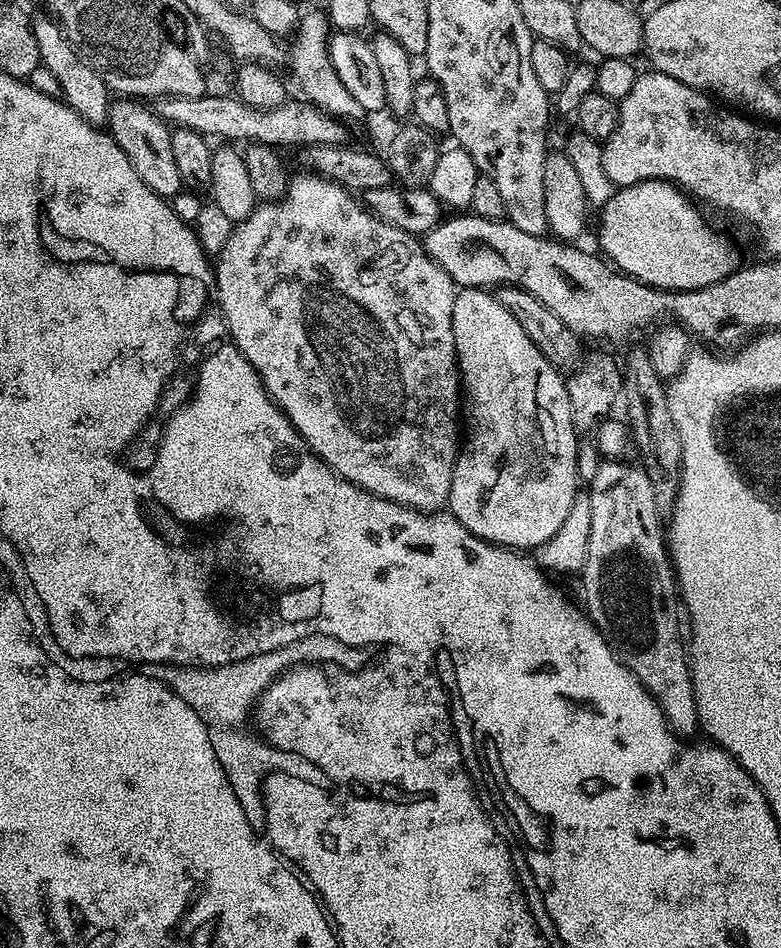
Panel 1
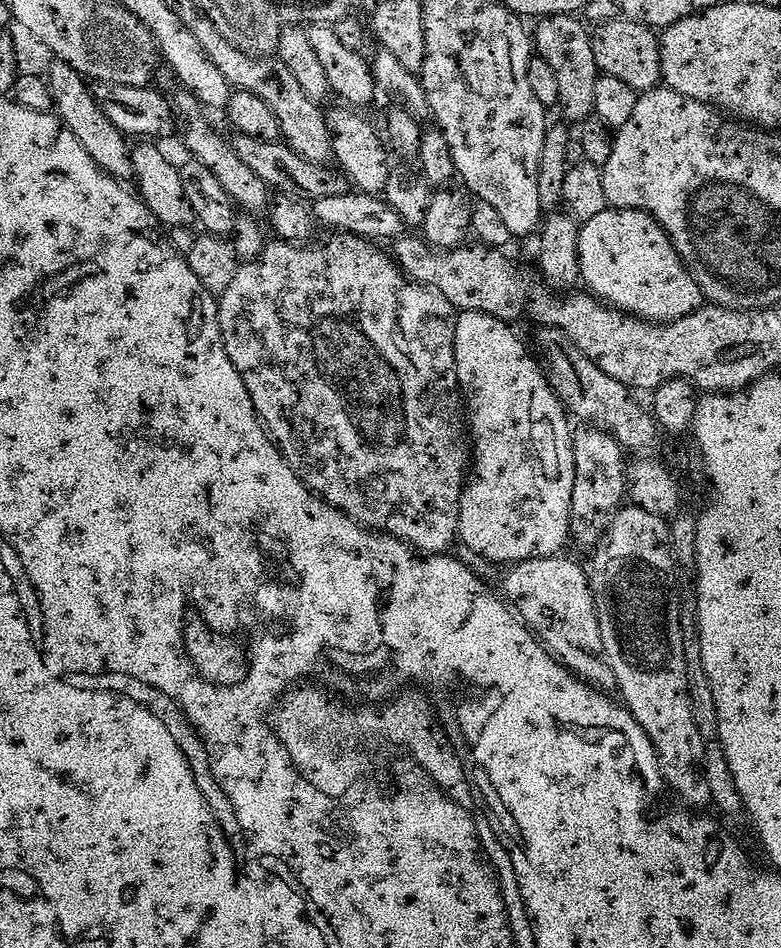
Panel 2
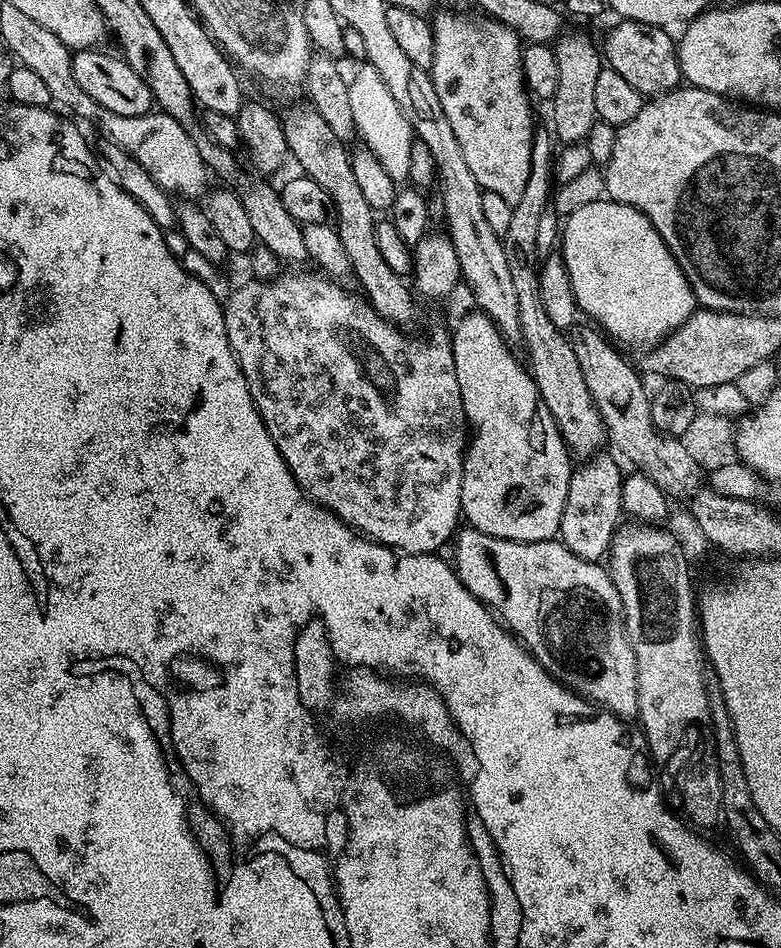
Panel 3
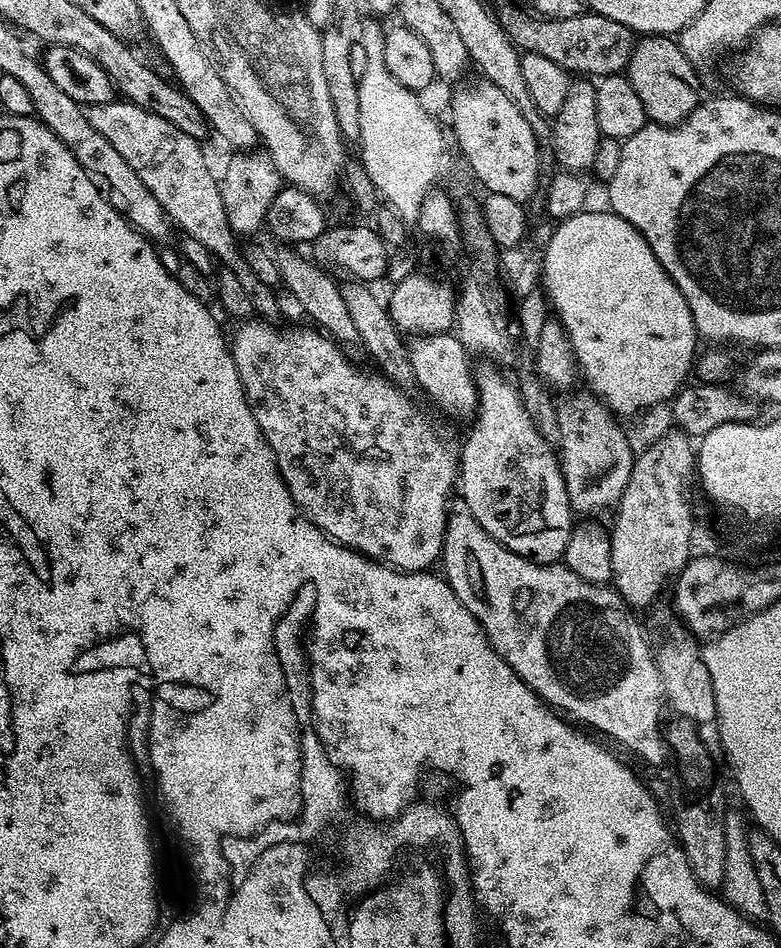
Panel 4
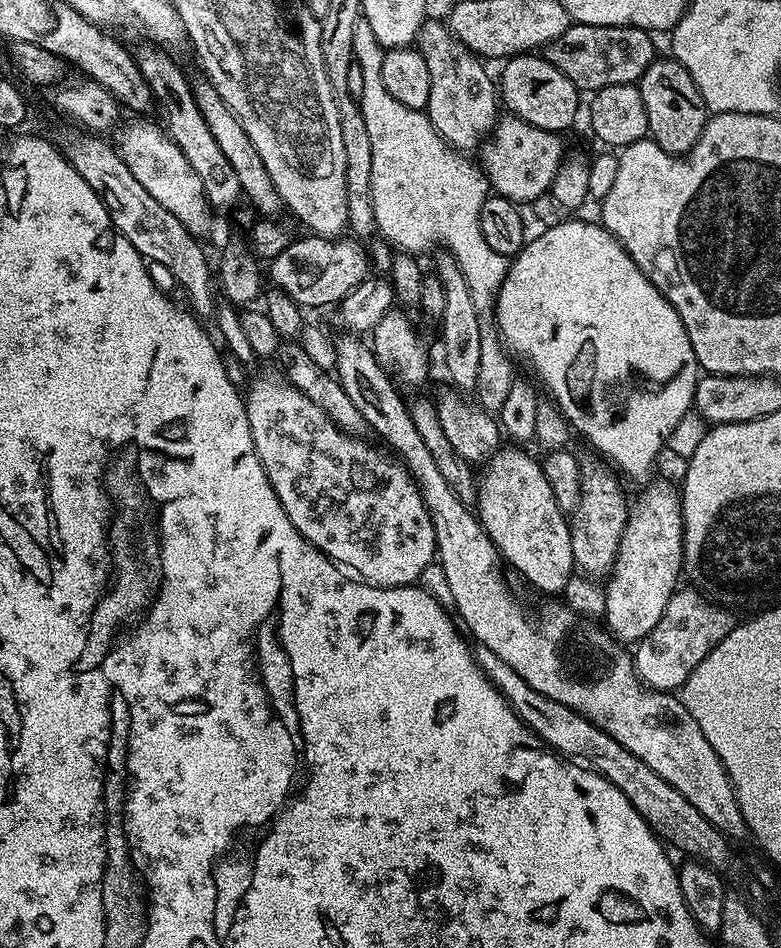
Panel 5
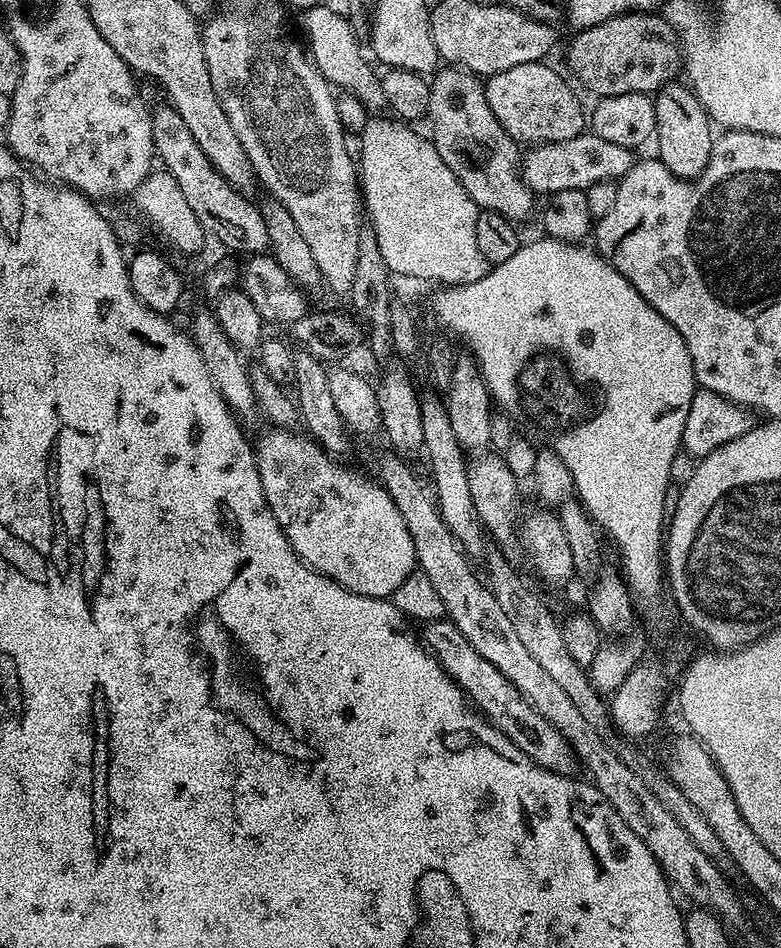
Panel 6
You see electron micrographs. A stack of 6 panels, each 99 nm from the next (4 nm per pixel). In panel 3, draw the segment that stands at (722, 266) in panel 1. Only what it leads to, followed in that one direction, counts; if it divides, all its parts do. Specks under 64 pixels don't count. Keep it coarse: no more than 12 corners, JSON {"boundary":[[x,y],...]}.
{"boundary":[[601,198],[562,224],[579,311],[651,349],[694,311],[648,215]]}

